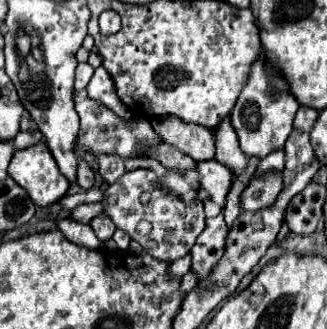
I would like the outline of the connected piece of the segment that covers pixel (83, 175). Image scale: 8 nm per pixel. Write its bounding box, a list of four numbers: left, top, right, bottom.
[77,160,95,190]

